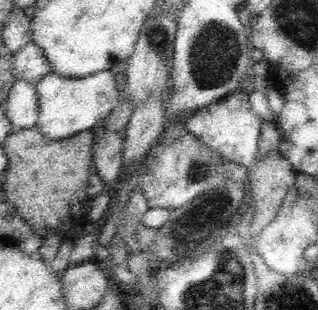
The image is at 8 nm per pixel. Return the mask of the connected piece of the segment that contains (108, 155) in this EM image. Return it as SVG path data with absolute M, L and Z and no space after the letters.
M100 126L95 132L93 164L96 166L104 187L109 187L109 184L120 175L123 169L124 154L122 154L122 148L124 139L126 139L126 128L116 132Z

